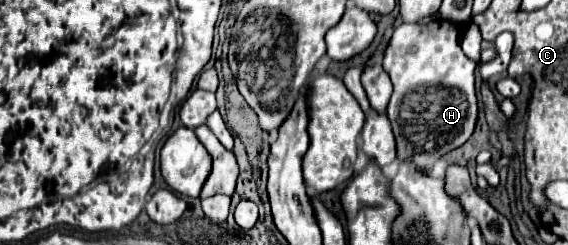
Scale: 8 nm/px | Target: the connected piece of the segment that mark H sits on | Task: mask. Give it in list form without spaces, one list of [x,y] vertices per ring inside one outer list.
[[[437,19],[425,25],[407,25],[401,23],[395,27],[391,37],[391,47],[387,47],[387,55],[383,57],[383,69],[389,73],[393,83],[393,97],[389,101],[387,117],[393,125],[397,143],[399,143],[399,159],[415,159],[419,167],[433,167],[433,163],[445,153],[461,147],[475,131],[477,123],[477,93],[475,93],[475,61],[471,61],[459,47],[461,27],[457,23]]]

